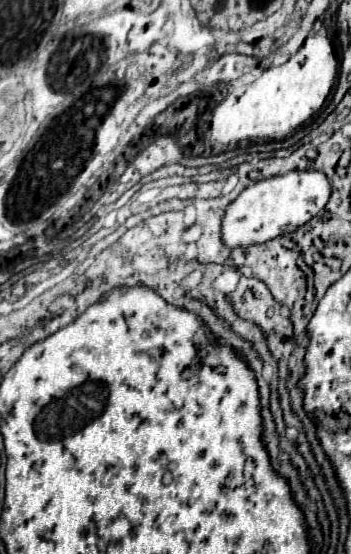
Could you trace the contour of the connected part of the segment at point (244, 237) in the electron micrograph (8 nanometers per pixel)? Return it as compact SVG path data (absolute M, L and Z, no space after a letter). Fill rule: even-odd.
M291 170L281 176L259 180L245 188L227 208L223 218L223 242L229 248L261 244L293 232L317 216L331 198L331 182L321 170Z

